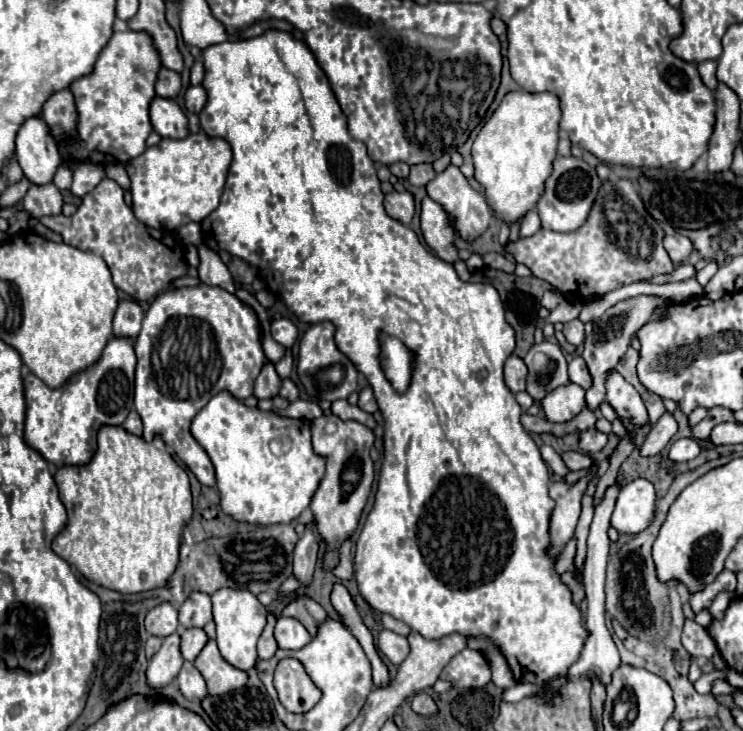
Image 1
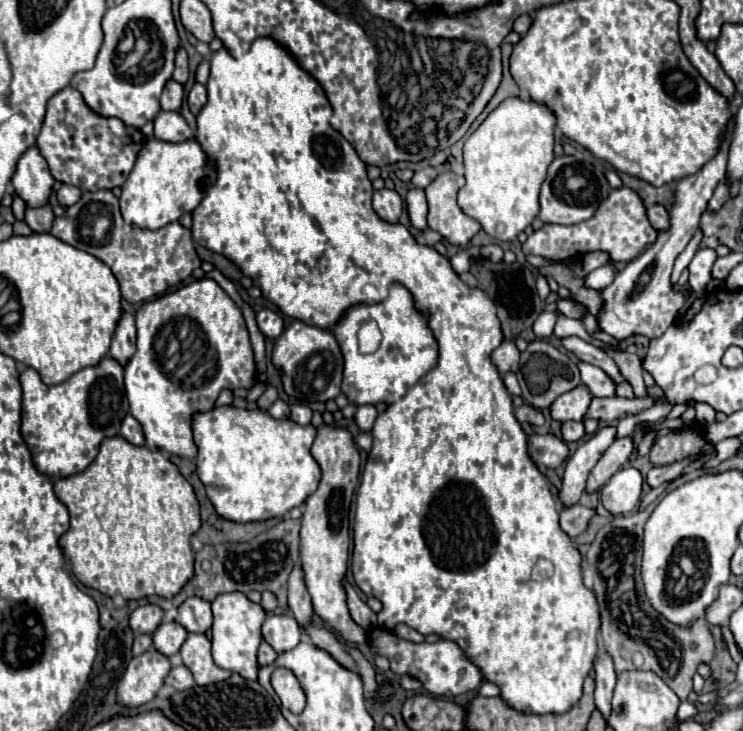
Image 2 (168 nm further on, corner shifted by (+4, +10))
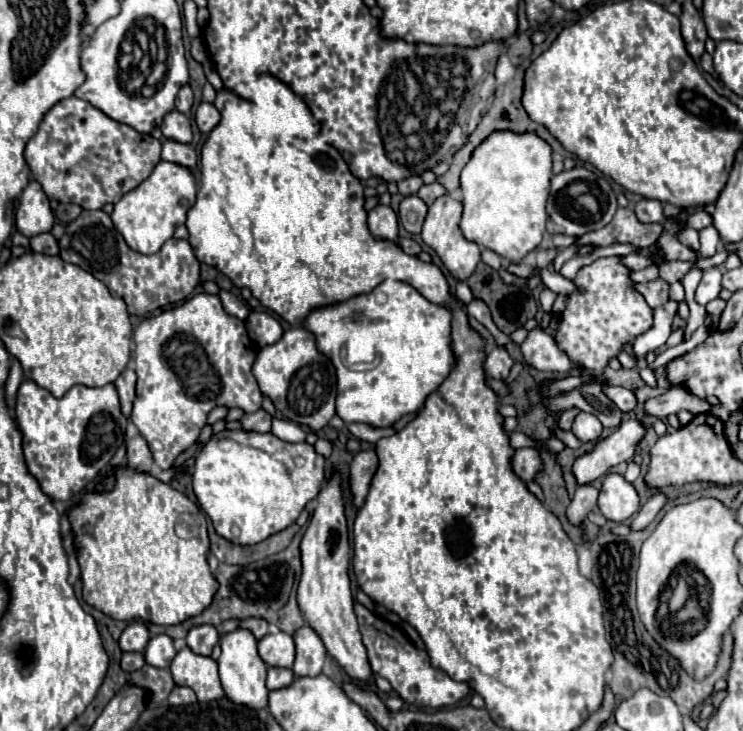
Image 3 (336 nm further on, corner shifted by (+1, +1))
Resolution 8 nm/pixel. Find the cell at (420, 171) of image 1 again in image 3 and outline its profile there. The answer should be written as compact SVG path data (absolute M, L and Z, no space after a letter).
M437 182L421 186L419 192L417 192L417 196L419 196L427 206L431 206L431 204L433 204L439 196L443 196L443 194L445 194L445 188L443 188L441 184L437 184Z

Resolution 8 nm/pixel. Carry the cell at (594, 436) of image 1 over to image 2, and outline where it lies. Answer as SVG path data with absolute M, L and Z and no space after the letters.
M564 421L562 423L562 437L564 441L580 441L586 435L584 423L582 421Z

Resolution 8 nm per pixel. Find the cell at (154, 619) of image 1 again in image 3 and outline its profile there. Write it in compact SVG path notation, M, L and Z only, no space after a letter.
M131 622L119 638L119 648L123 652L143 652L147 642L149 642L147 626L143 622Z

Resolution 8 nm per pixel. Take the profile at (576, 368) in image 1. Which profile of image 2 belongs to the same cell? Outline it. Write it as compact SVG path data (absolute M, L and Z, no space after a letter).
M578 361L578 371L580 371L580 377L582 377L582 383L588 387L588 391L594 397L614 397L616 385L600 367Z

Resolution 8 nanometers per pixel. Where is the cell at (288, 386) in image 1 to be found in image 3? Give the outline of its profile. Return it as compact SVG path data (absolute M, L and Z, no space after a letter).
M265 410L243 414L239 418L243 432L271 432L271 416Z

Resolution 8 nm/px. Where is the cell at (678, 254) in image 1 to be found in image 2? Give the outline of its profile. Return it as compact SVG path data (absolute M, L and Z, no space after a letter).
M652 205L652 207L648 207L648 219L650 219L650 225L652 225L656 231L668 231L668 229L670 229L668 211L666 211L662 205Z

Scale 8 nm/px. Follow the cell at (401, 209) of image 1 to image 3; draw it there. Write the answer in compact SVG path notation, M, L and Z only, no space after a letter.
M375 206L373 210L369 210L369 218L367 218L367 226L371 230L371 234L377 240L397 240L397 216L391 210L391 206Z

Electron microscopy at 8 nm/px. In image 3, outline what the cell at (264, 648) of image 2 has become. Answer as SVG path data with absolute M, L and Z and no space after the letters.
M269 668L267 672L267 688L281 690L293 682L293 674L289 668Z

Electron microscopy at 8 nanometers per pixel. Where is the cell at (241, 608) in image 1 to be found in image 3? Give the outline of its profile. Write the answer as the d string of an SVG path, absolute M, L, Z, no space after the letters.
M233 630L231 634L221 638L221 658L219 658L219 676L221 686L225 690L225 696L233 704L241 704L247 708L267 708L267 694L265 678L267 678L267 666L257 654L257 640L249 630Z

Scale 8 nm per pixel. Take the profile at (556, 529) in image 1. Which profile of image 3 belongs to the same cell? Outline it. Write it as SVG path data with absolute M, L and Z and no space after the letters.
M627 416L619 430L615 430L605 440L599 440L591 452L577 458L573 464L573 474L579 484L587 484L609 472L609 468L617 466L633 458L639 442L643 440L647 426L635 416Z

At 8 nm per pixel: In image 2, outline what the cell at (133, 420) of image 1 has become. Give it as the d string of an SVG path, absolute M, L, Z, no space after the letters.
M128 413L128 415L124 417L124 421L122 421L120 435L122 435L126 441L134 443L134 445L144 445L144 433L142 433L142 427L140 427L140 423L138 423L130 413Z

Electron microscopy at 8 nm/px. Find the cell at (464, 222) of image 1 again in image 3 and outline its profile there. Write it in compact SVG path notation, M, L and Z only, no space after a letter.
M445 194L443 198L437 198L433 202L433 206L429 208L429 214L423 222L423 230L421 230L421 238L423 242L433 248L437 252L437 256L441 258L443 266L449 270L449 274L459 280L459 282L465 282L475 266L479 264L481 260L481 252L479 252L479 246L475 246L475 242L467 242L459 230L459 220L461 220L461 212L463 212L463 206L461 202L453 200L449 194Z

